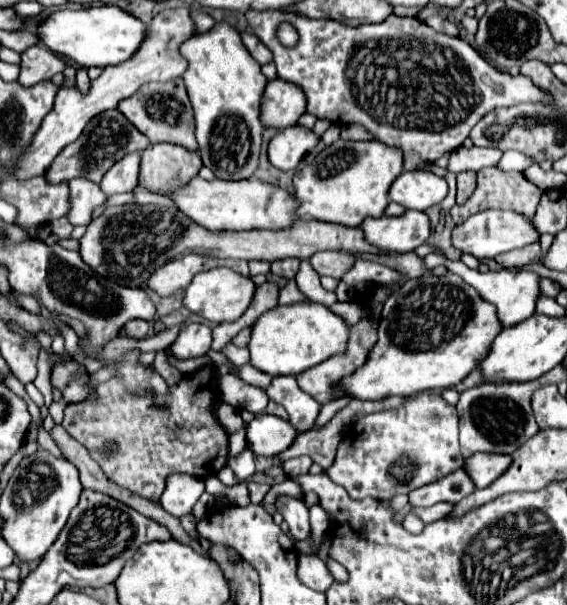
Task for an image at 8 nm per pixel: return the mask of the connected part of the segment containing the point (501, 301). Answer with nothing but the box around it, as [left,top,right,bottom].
[423,253,541,327]

